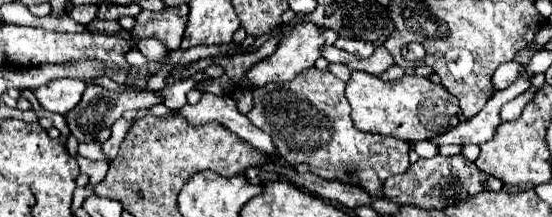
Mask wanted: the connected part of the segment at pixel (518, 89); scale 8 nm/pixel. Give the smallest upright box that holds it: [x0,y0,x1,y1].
[435,77,531,145]

